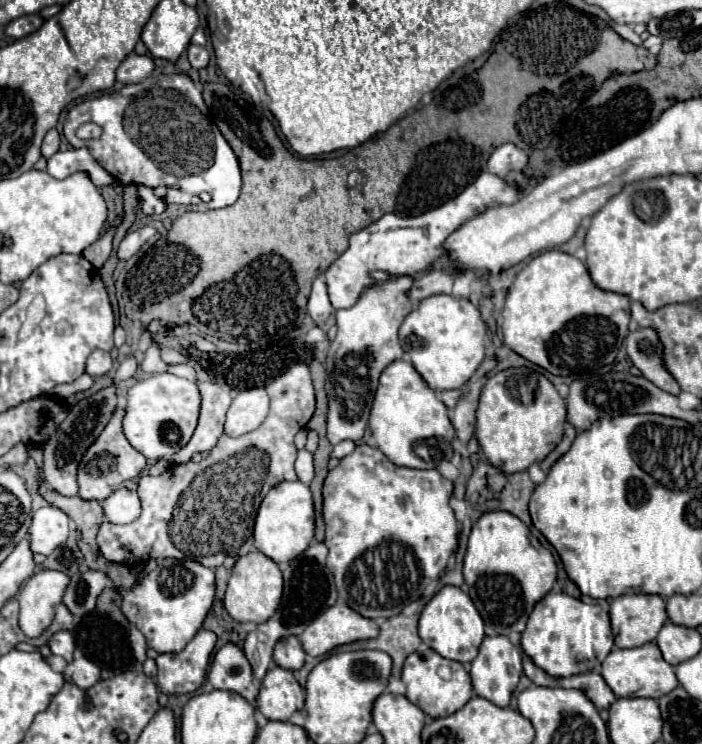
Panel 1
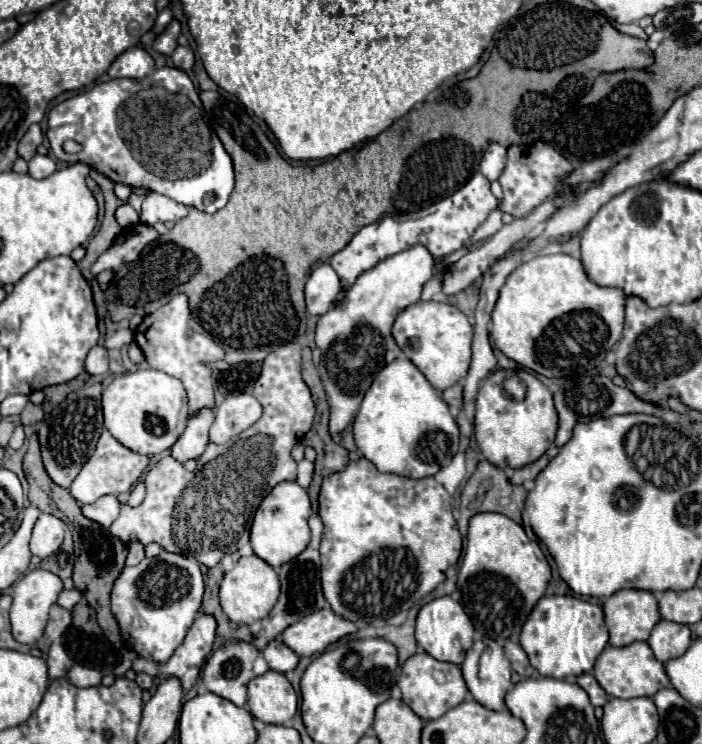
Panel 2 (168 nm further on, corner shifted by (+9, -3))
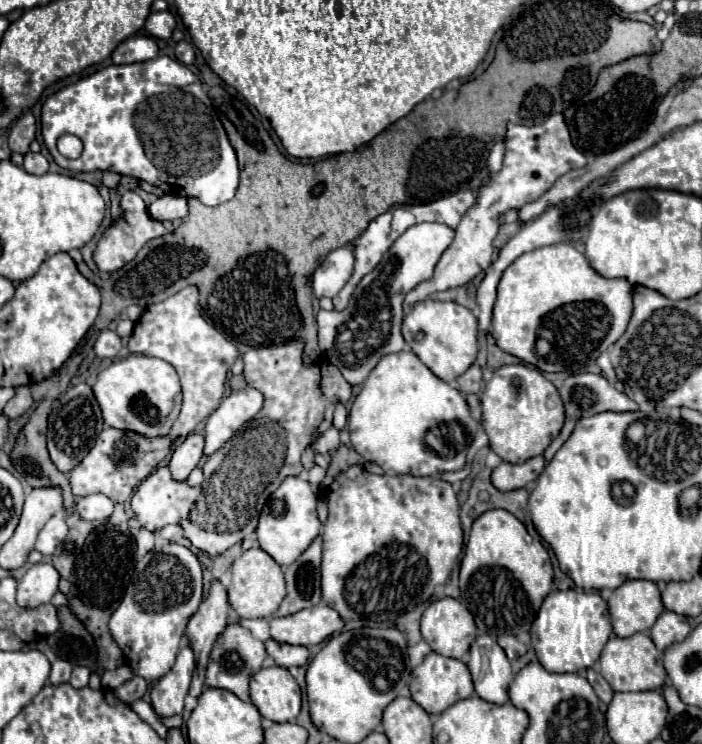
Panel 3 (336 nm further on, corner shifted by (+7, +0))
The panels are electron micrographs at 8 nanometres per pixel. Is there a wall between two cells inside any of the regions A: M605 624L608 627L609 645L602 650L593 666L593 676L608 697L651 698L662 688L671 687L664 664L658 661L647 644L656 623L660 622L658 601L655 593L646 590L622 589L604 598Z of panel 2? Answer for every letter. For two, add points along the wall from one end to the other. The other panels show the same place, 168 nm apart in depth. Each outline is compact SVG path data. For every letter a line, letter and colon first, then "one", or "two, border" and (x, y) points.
A: two, border (646, 641), (636, 640), (620, 646), (609, 645)

